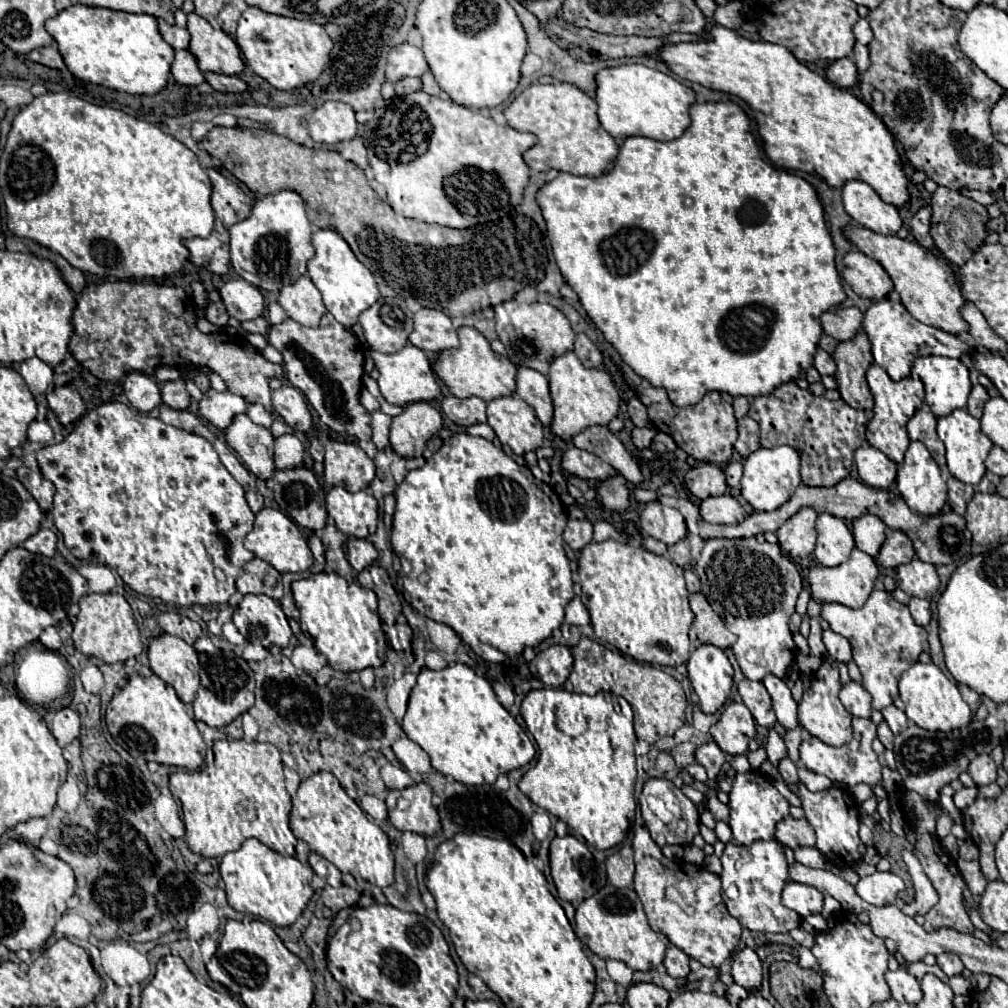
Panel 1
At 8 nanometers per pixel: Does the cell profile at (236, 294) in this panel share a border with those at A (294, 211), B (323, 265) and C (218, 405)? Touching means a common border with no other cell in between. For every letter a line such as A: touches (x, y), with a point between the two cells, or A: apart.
A: touches (252, 284)
B: apart
C: apart

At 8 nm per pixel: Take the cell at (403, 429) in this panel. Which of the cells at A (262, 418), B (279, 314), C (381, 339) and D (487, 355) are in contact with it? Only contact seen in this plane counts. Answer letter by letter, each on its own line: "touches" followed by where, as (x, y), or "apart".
A: apart
B: apart
C: apart
D: apart

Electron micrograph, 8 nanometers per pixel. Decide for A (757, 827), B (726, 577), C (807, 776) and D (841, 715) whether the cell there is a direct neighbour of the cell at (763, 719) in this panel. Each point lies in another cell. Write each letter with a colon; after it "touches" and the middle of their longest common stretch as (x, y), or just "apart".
A: apart
B: touches (753, 679)
C: apart
D: apart

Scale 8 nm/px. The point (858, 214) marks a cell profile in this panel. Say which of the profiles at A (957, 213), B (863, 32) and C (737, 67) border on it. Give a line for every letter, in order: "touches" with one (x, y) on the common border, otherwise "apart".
A: apart
B: apart
C: touches (873, 190)

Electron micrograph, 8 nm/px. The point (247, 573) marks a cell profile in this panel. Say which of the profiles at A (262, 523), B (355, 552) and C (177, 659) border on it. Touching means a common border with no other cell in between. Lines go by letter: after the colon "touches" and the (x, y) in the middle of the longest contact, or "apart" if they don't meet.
A: touches (269, 563)
B: apart
C: apart

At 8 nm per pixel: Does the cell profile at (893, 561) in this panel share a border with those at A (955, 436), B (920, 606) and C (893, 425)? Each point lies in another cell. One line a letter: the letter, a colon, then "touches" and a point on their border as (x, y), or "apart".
A: apart
B: apart
C: apart

